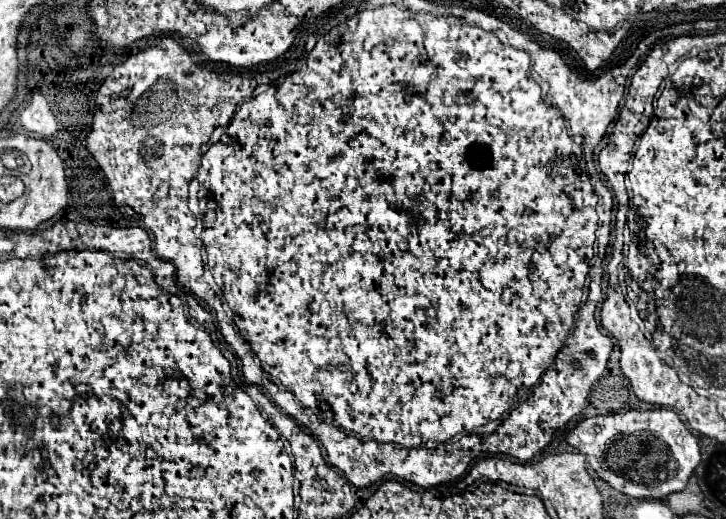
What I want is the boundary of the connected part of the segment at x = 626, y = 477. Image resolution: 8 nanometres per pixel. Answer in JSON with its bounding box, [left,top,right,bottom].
[567,408,701,500]

